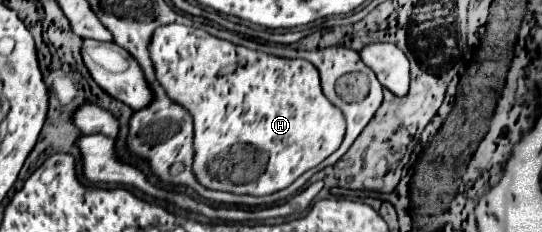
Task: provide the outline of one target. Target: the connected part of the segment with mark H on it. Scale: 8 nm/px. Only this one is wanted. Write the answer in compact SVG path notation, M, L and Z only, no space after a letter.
M186 25L158 27L150 41L150 55L156 77L170 99L184 105L194 117L194 173L204 187L240 195L270 195L320 165L342 145L346 119L326 99L318 69L306 59L286 59L252 51Z

